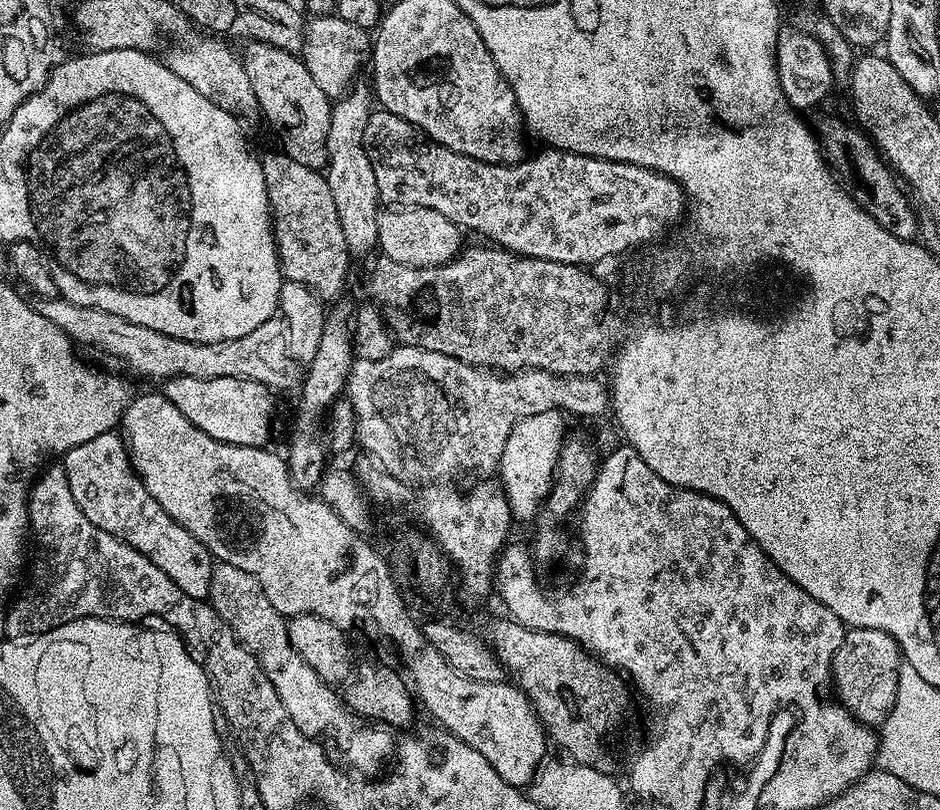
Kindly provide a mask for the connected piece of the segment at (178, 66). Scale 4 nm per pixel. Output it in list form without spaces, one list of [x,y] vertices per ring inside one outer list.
[[[196,35],[200,36],[194,37],[193,40],[181,39],[176,42],[181,42],[181,44],[176,44],[168,53],[163,53],[164,65],[174,70],[174,74],[178,74],[182,82],[190,82],[190,86],[194,86],[194,90],[198,90],[202,98],[210,98],[210,102],[222,106],[222,110],[231,112],[240,118],[254,114],[256,116],[258,109],[254,89],[250,84],[250,76],[246,74],[241,57],[237,53],[232,53],[220,41],[223,39],[215,35]]]

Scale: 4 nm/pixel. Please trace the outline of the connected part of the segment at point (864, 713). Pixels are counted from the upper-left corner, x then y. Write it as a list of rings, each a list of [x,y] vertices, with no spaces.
[[[848,628],[844,644],[832,659],[834,696],[857,720],[869,726],[883,726],[898,698],[898,674],[902,663],[900,644],[888,632],[869,628]]]

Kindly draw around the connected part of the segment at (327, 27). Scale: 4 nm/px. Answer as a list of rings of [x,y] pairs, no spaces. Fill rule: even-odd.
[[[337,14],[330,16],[313,16],[304,29],[302,59],[306,70],[324,94],[329,98],[339,98],[353,87],[360,67],[365,67],[370,56],[370,36],[367,31],[351,22],[346,22]]]

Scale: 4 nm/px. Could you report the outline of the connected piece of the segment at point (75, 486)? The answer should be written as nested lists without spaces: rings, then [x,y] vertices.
[[[119,431],[98,434],[98,438],[90,438],[90,442],[82,442],[82,446],[74,446],[62,457],[62,466],[66,470],[66,482],[70,482],[70,494],[74,494],[74,502],[78,502],[78,510],[98,526],[98,530],[106,530],[106,534],[114,534],[122,542],[134,546],[182,594],[190,594],[190,598],[208,599],[210,578],[214,567],[212,553],[190,534],[146,490],[139,476],[132,471],[132,460],[128,456],[127,443]]]

